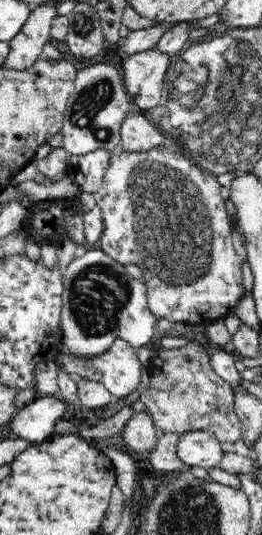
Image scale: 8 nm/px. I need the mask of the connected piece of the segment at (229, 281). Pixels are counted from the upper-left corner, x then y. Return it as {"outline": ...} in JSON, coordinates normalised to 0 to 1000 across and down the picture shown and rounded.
{"outline":[[[592,273],[561,284],[500,284],[450,277],[424,282],[416,310],[405,318],[385,351],[359,361],[366,385],[389,393],[397,411],[397,430],[385,445],[374,449],[366,462],[401,469],[424,484],[469,495],[519,493],[542,507],[542,523],[561,531],[561,561],[569,579],[584,583],[592,594],[637,594],[660,606],[672,602],[725,604],[733,607],[782,609],[809,598],[847,598],[866,589],[889,585],[901,568],[935,553],[927,538],[927,521],[920,516],[920,493],[889,452],[882,450],[882,432],[889,409],[866,398],[859,376],[844,368],[844,344],[828,338],[828,329],[786,321],[767,312],[733,307],[729,299],[702,286],[649,280],[622,273]]]}

